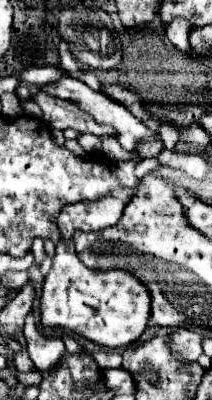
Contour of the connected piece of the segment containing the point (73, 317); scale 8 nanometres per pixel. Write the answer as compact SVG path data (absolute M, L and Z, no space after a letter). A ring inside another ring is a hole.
M58 254L58 268L50 268L48 276L44 278L44 288L40 298L40 322L46 332L54 332L60 328L106 348L124 348L140 338L140 334L148 326L148 316L150 316L148 290L142 286L142 282L138 282L138 278L124 274L120 270L96 272L86 268L76 258L66 258L66 262L60 262L60 254Z

